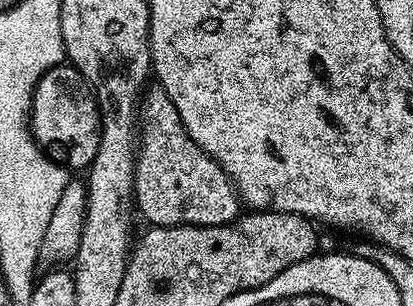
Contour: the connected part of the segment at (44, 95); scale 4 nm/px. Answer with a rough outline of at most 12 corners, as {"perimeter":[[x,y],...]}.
{"perimeter":[[71,63],[32,92],[32,137],[51,161],[87,170],[100,113]]}

